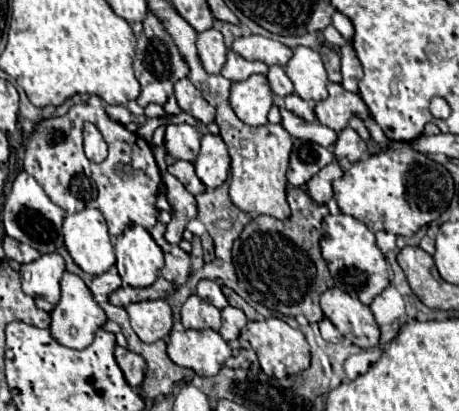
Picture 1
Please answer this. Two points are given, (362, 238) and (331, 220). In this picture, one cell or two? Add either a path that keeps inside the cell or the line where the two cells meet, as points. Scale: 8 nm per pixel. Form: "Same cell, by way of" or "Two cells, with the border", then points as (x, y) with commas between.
Same cell, by way of (354, 242), (337, 231)

